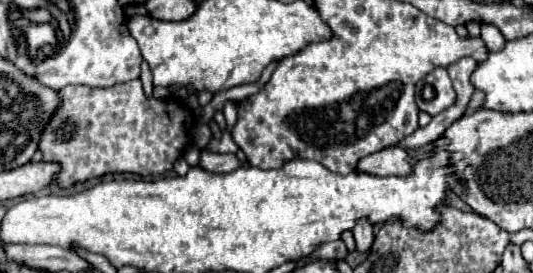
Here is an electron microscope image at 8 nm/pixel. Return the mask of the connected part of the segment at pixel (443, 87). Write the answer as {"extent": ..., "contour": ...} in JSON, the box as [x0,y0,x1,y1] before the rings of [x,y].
{"extent":[415,67,455,115],"contour":[[[435,67],[431,73],[427,73],[419,83],[415,91],[417,107],[421,111],[427,111],[429,115],[437,115],[445,111],[455,101],[455,91],[451,87],[451,79],[443,67]]]}

